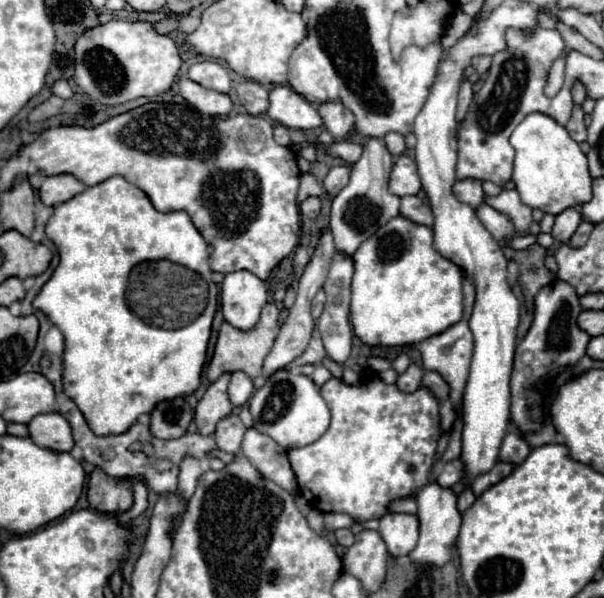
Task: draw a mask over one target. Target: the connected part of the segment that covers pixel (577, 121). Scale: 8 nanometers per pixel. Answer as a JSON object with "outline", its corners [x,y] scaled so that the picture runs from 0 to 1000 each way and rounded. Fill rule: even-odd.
{"outline":[[[952,174],[949,177],[949,191],[945,191],[945,197],[942,197],[942,204],[939,204],[939,221],[945,224],[945,231],[952,234],[952,237],[965,237],[969,231],[972,231],[972,214],[969,214],[969,207],[965,207],[965,194],[969,194],[969,187],[965,187],[965,181],[959,177],[959,174]]]}

